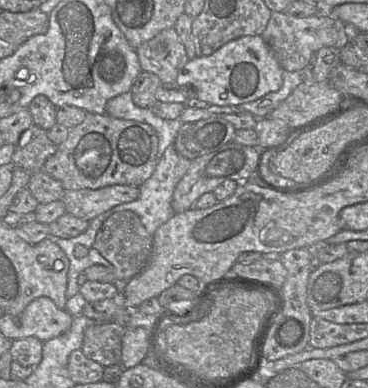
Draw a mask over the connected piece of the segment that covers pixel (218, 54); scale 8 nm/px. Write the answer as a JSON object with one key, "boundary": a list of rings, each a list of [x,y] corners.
{"boundary":[[[254,35],[231,40],[211,55],[189,59],[175,82],[179,85],[193,84],[196,98],[209,105],[238,106],[278,91],[283,84],[283,73],[284,69],[263,37]]]}

